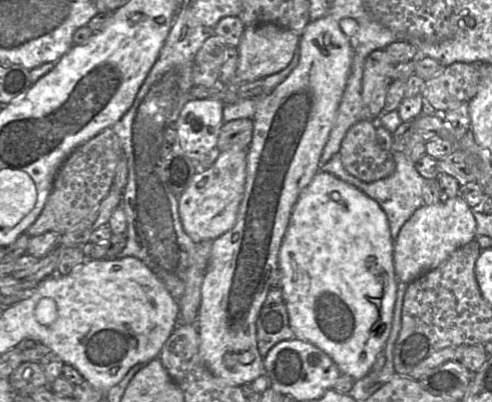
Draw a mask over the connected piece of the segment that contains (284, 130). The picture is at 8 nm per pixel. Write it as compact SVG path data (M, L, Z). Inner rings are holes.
M326 16L319 20L312 20L308 23L302 34L298 45L299 62L289 76L279 84L271 93L256 98L256 108L253 115L253 137L247 153L247 177L245 193L237 214L237 220L233 228L212 242L212 250L207 270L201 286L201 302L198 310L195 326L200 339L200 356L208 369L217 377L224 379L231 386L242 386L245 383L253 382L259 376L264 375L264 362L257 344L256 322L260 309L270 291L270 283L273 272L279 269L279 252L287 231L292 211L302 191L311 183L317 172L320 170L320 159L324 147L328 141L336 113L341 102L349 75L350 64L353 57L353 50L350 37L346 35L333 16Z

